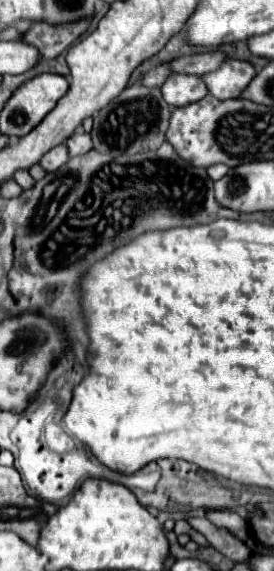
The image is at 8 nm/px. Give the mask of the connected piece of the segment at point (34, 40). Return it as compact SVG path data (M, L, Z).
M88 21L74 23L74 27L50 27L48 23L34 23L28 31L24 31L22 43L36 47L42 59L54 59L66 47L70 47L86 29Z

